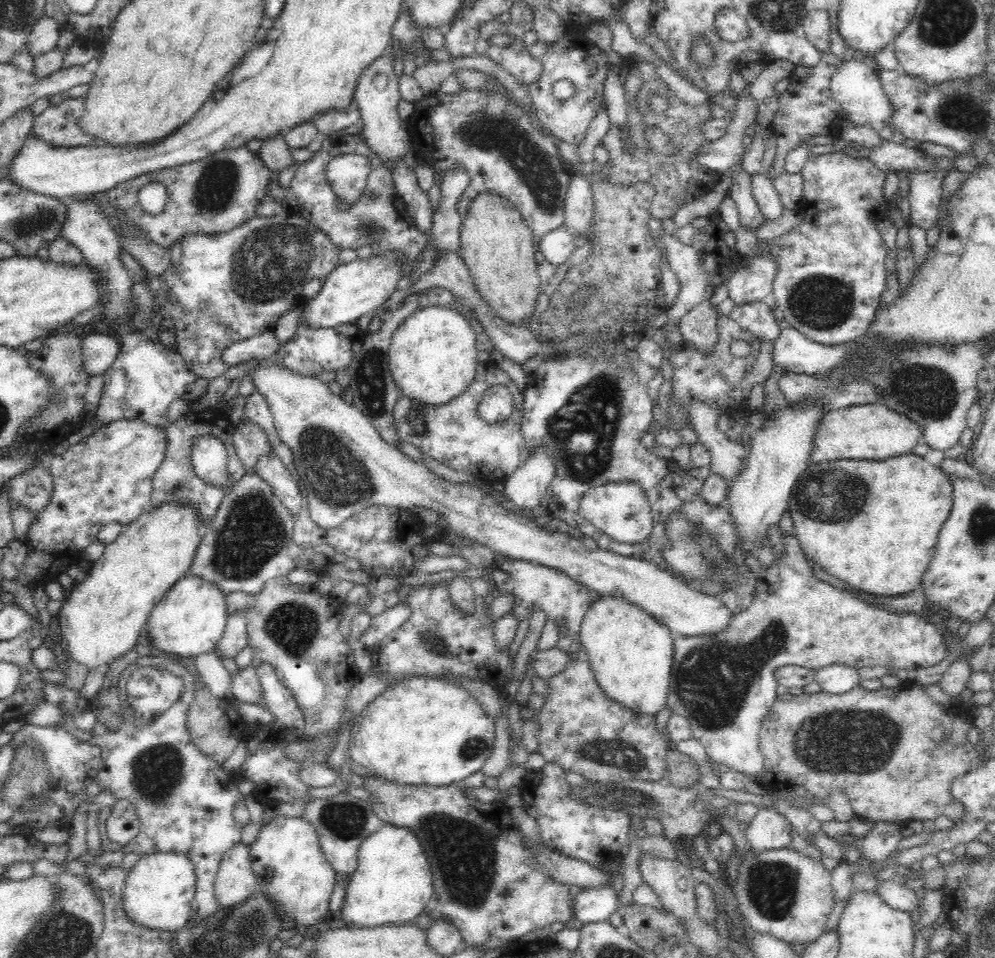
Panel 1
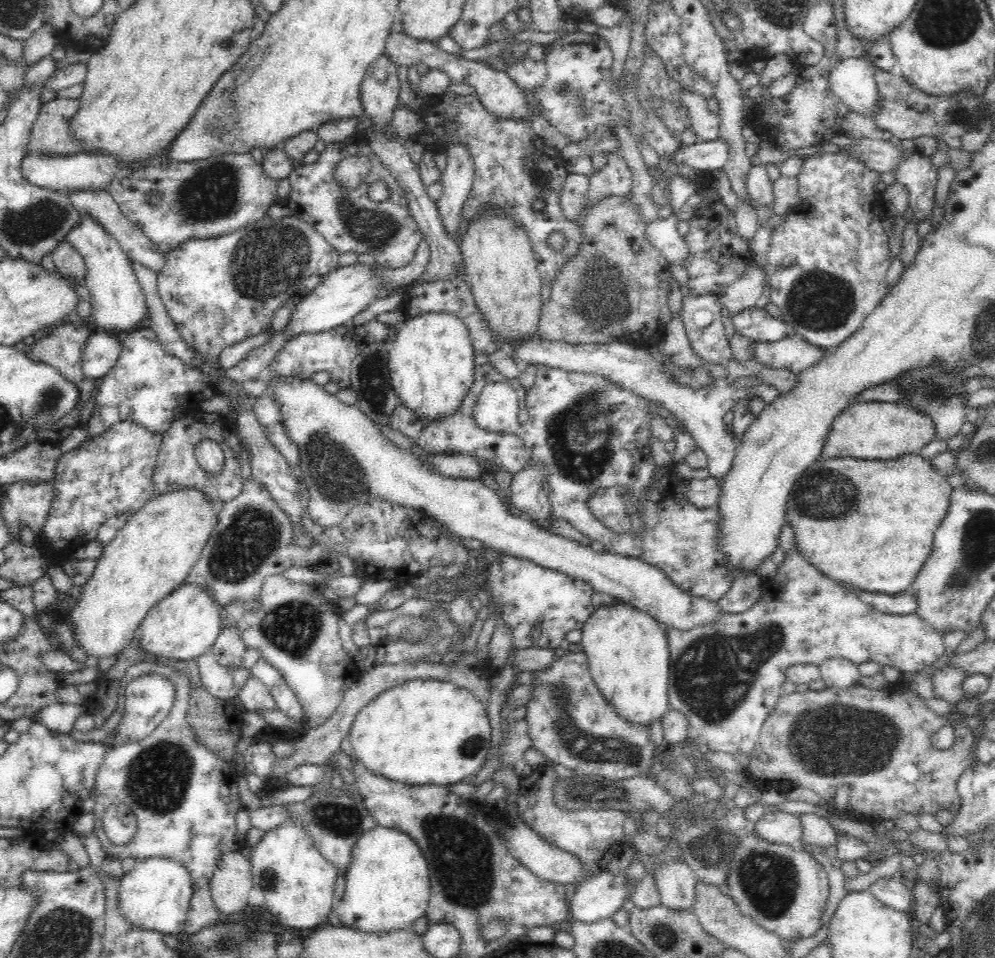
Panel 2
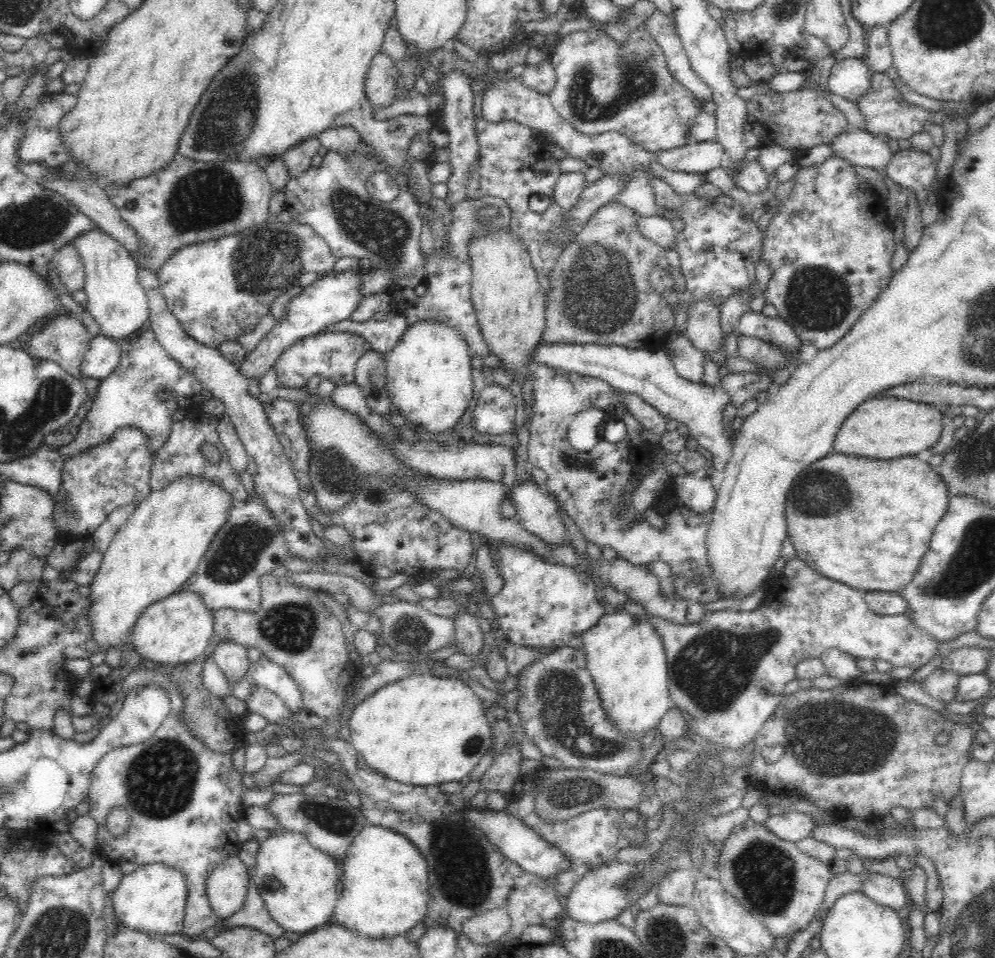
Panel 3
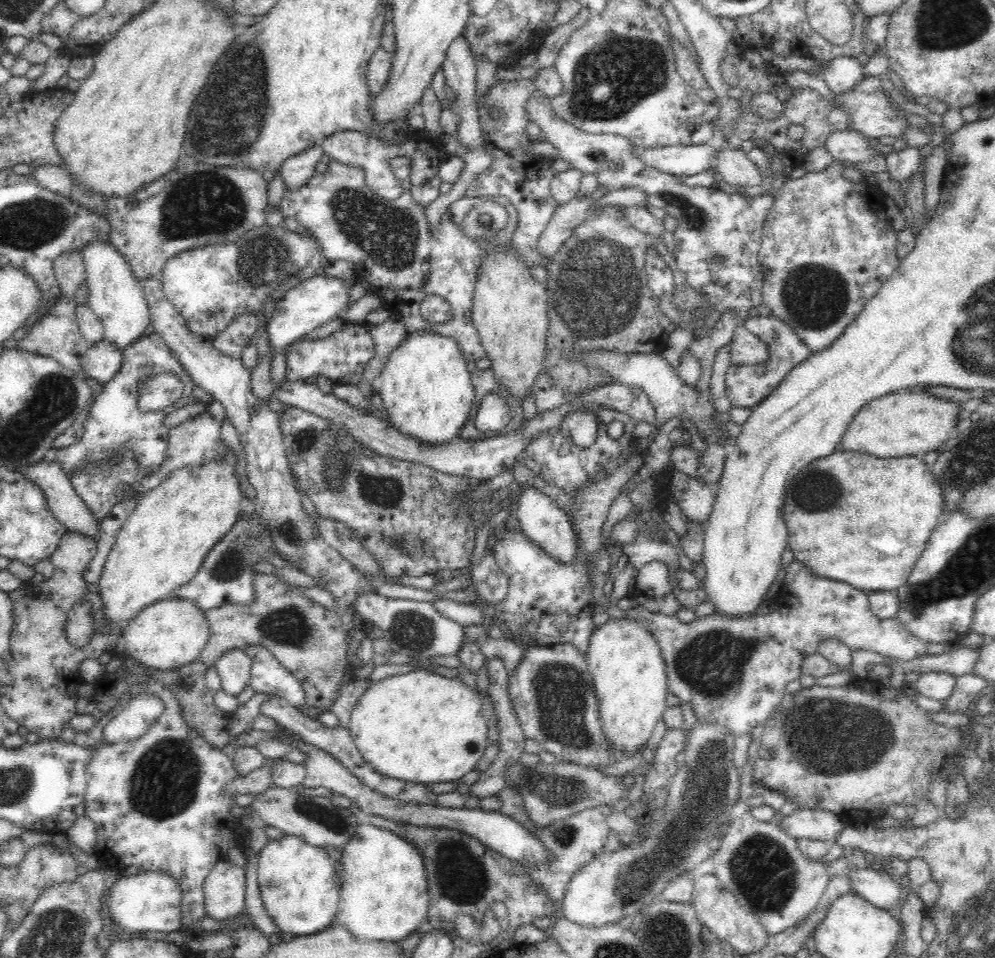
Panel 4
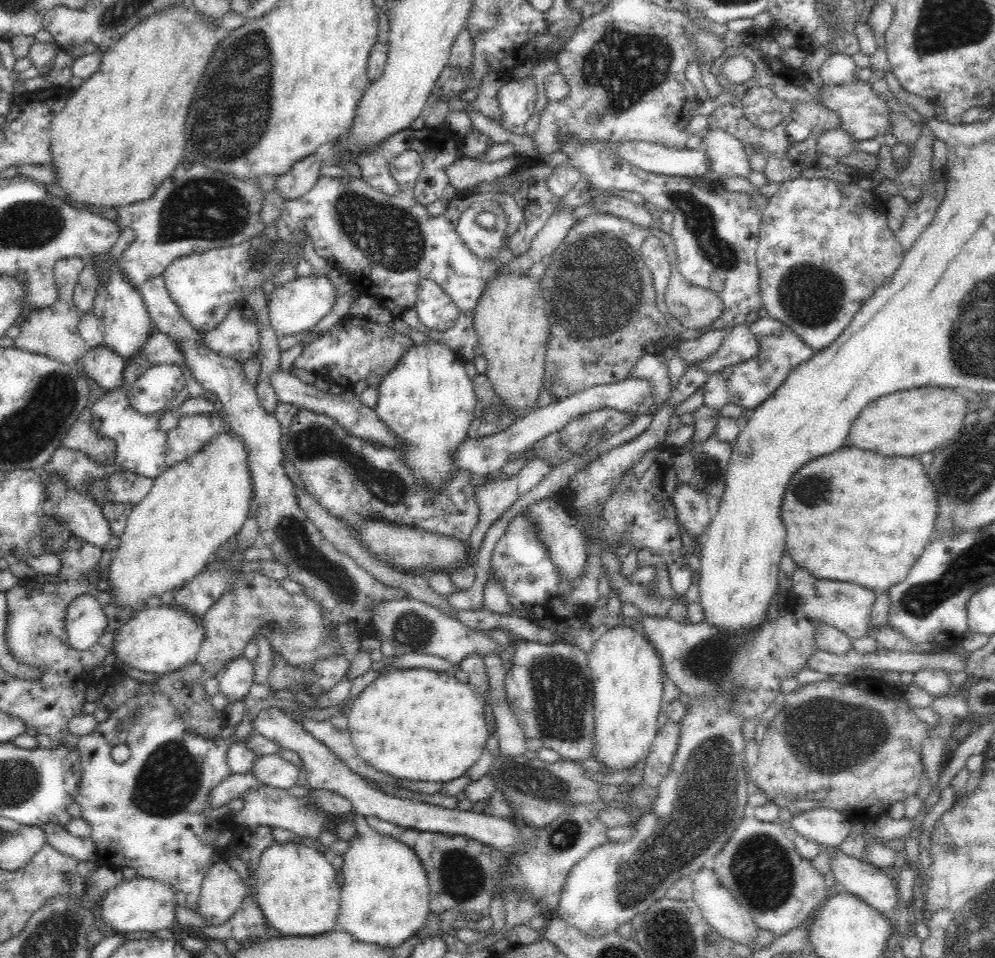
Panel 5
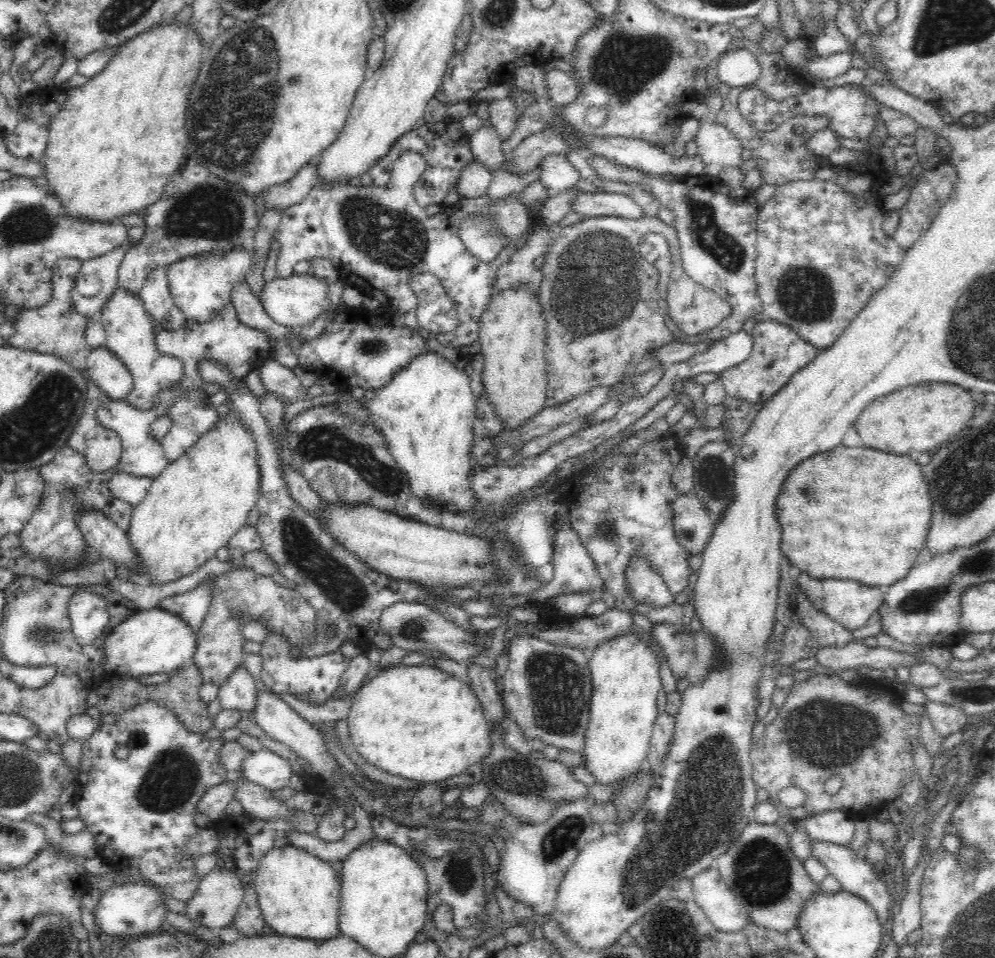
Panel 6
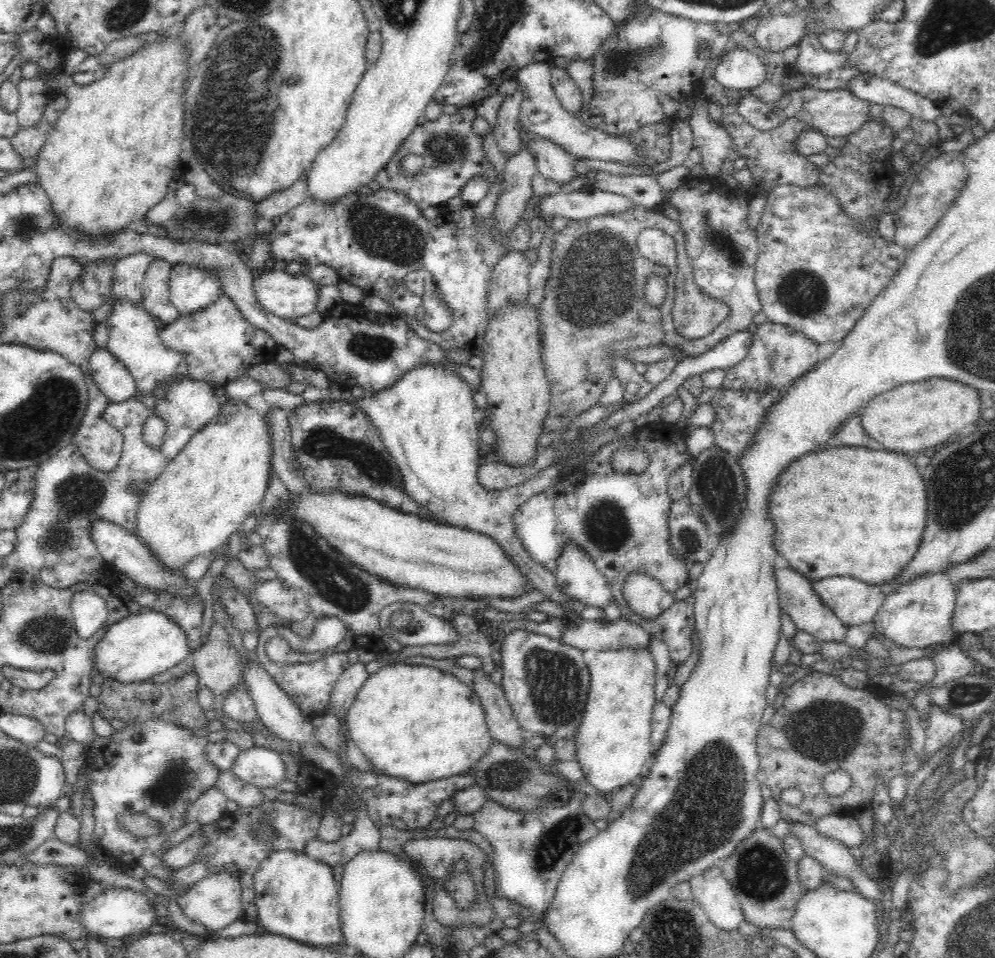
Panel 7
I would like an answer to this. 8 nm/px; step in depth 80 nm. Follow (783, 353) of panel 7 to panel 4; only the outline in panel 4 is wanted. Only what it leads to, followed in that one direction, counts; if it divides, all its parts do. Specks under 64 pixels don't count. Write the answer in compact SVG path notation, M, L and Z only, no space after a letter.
M757 315L748 316L741 322L746 330L758 336L762 342L767 344L770 360L762 366L735 366L732 365L725 375L726 397L732 406L755 407L761 400L764 400L789 372L811 354L804 341L784 321L770 315L764 317Z

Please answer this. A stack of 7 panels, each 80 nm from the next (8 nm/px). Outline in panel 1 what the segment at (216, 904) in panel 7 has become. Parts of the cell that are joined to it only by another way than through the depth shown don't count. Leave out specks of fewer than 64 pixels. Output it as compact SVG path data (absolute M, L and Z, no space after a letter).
M242 841L229 848L222 858L214 883L214 894L222 908L244 902L257 889L249 845Z

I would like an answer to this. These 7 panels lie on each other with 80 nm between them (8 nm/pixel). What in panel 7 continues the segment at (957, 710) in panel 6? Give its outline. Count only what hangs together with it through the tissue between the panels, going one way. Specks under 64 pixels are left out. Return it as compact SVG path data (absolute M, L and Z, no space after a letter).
M930 704L928 730L925 730L925 760L927 761L934 752L952 741L956 734L962 733L964 728L962 717L949 714L938 705Z

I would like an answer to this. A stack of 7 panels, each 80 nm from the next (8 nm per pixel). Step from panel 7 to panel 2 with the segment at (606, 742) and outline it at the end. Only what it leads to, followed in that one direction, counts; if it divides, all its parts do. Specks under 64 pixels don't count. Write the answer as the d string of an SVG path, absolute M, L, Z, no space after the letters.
M598 599L593 614L581 628L583 653L586 654L591 677L604 695L604 698L616 708L622 719L634 725L650 725L664 717L670 709L668 687L670 674L670 649L668 649L667 630L652 616L634 608L621 600Z

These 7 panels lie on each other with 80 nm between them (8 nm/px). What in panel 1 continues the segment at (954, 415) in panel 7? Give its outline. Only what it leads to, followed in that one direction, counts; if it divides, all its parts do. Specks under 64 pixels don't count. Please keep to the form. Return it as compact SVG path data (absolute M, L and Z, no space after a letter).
M859 404L829 410L822 416L816 434L812 436L812 452L806 466L842 459L886 460L910 453L916 442L922 442L922 431L916 427L916 422L882 404Z

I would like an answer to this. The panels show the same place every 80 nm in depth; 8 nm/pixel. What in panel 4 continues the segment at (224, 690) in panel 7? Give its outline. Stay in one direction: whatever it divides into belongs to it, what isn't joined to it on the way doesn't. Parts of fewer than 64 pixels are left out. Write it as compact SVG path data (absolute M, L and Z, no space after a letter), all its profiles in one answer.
M256 573L254 591L256 598L250 606L224 604L205 612L211 633L198 660L208 667L214 665L229 649L264 647L300 681L306 705L321 708L322 712L330 712L344 688L343 678L350 664L340 616L303 596L299 588L285 584L270 574Z

